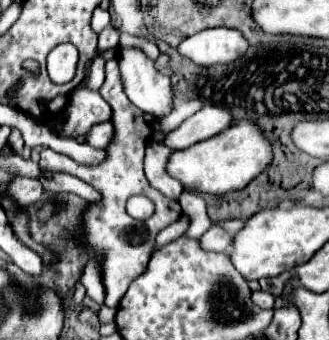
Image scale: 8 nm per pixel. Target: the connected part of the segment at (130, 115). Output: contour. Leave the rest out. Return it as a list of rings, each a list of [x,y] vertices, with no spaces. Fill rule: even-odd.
[[[110,59],[106,63],[106,81],[100,87],[100,95],[106,99],[106,103],[112,107],[112,125],[114,125],[114,137],[110,145],[106,147],[106,159],[98,165],[82,165],[70,157],[44,147],[40,153],[40,169],[46,171],[64,171],[64,173],[80,175],[86,183],[90,183],[102,199],[96,203],[88,203],[82,221],[80,221],[80,233],[76,233],[76,243],[88,253],[88,259],[100,257],[100,273],[102,273],[102,285],[106,291],[104,303],[108,307],[118,307],[120,299],[124,297],[128,285],[146,269],[154,245],[154,237],[160,229],[168,227],[174,223],[182,211],[178,201],[172,201],[164,197],[160,191],[150,187],[144,169],[142,169],[142,159],[144,159],[144,147],[150,137],[150,125],[142,119],[142,111],[136,109],[130,99],[124,93],[122,81],[120,81],[120,69],[118,61]],[[132,195],[146,195],[154,203],[154,215],[146,221],[132,219],[126,213],[126,201]]]

